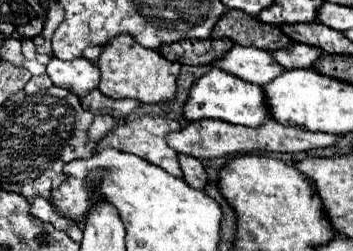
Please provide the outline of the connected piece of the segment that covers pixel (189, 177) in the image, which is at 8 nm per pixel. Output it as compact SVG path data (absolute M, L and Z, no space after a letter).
M178 154L178 162L180 162L180 168L182 168L184 182L190 188L202 190L206 186L206 172L204 172L200 160L196 160L192 156L186 156L186 154Z

